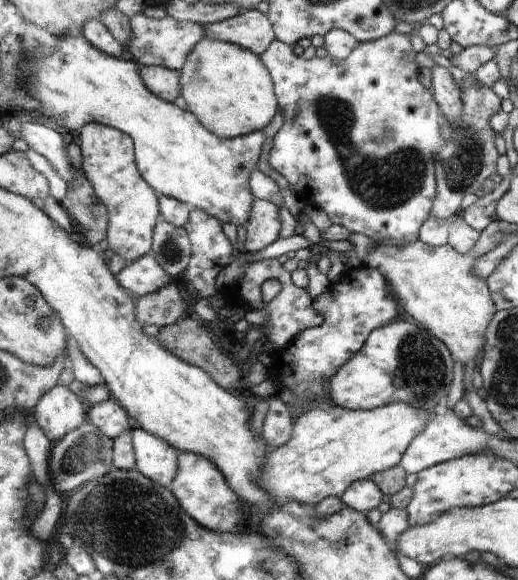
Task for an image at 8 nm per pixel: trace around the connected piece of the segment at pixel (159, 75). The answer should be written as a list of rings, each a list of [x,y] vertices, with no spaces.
[[[143,66],[142,80],[156,96],[173,102],[180,94],[179,73],[161,66]]]

